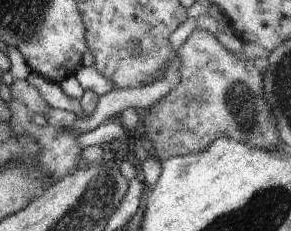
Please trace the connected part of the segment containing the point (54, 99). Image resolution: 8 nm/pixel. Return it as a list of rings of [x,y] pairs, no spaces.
[[[33,72],[27,76],[26,80],[29,85],[33,85],[33,87],[41,93],[41,97],[45,99],[45,103],[50,105],[50,107],[73,111],[76,115],[76,119],[79,119],[79,121],[87,120],[87,115],[83,113],[83,107],[81,107],[82,101],[67,97],[67,95],[59,89],[58,84],[49,83],[47,79],[43,79],[41,75],[37,75],[37,73]]]

